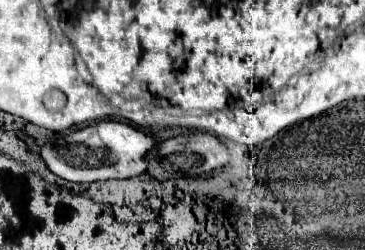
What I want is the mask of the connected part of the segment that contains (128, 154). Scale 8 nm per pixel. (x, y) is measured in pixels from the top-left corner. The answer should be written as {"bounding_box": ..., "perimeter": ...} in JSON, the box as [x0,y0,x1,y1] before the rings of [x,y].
{"bounding_box":[40,120,154,182],"perimeter":[[[100,120],[76,132],[62,136],[56,142],[48,142],[42,148],[40,158],[56,176],[70,182],[94,182],[94,180],[110,180],[110,178],[132,178],[140,176],[146,170],[144,154],[154,148],[154,138],[146,132],[114,120]]]}

